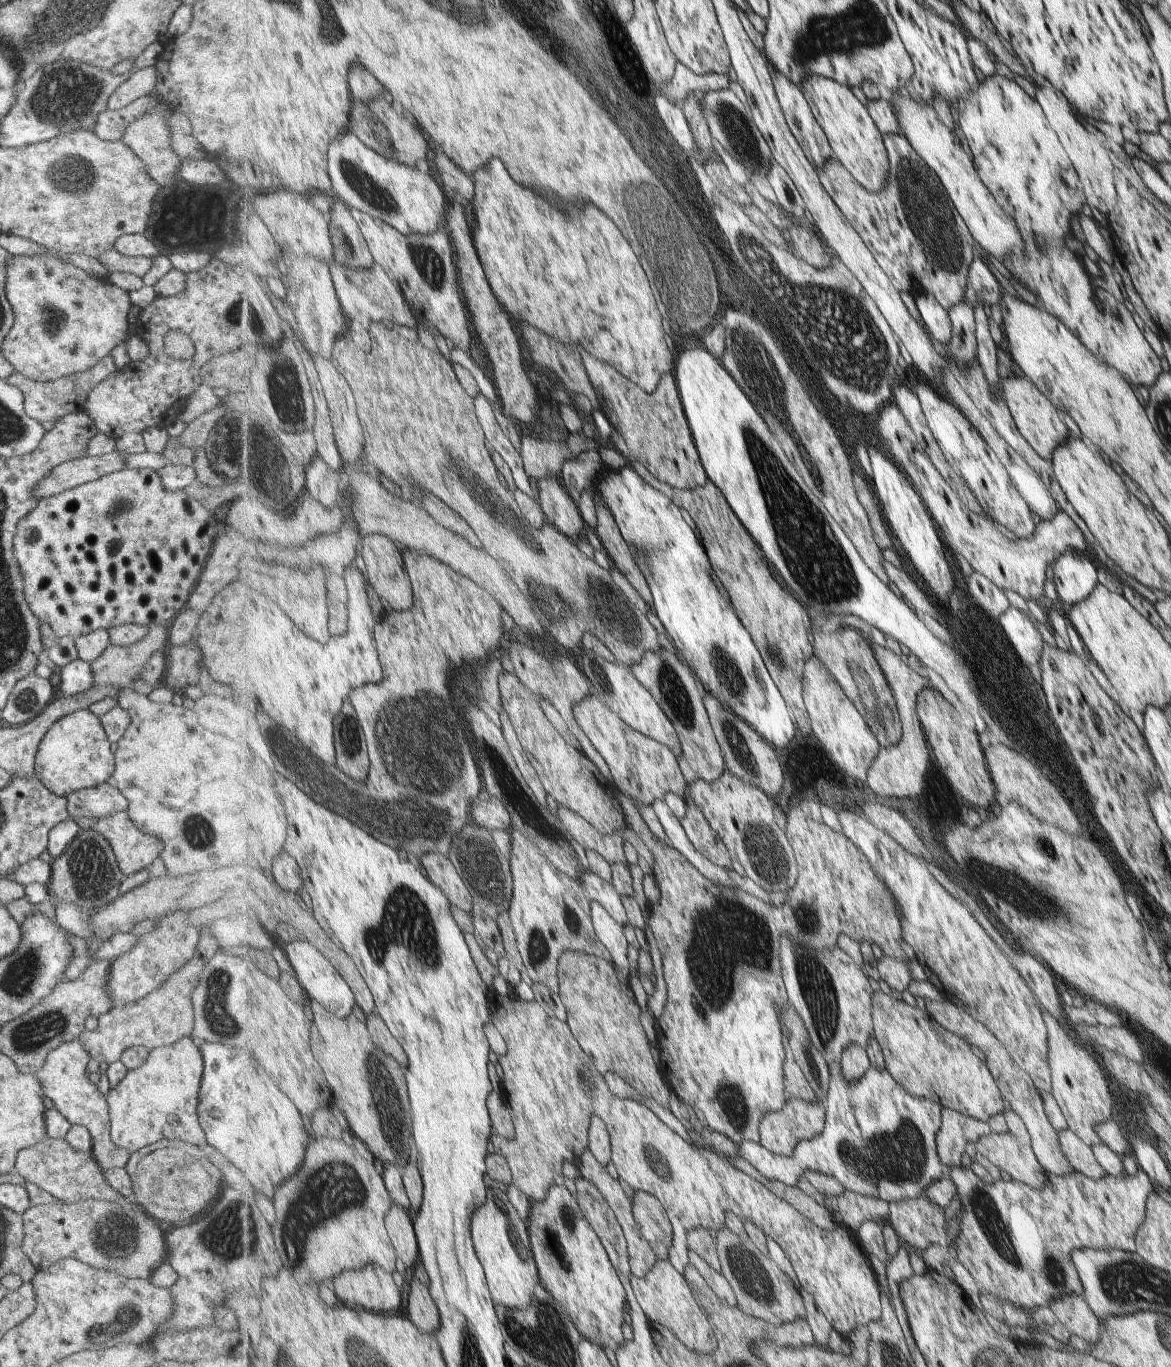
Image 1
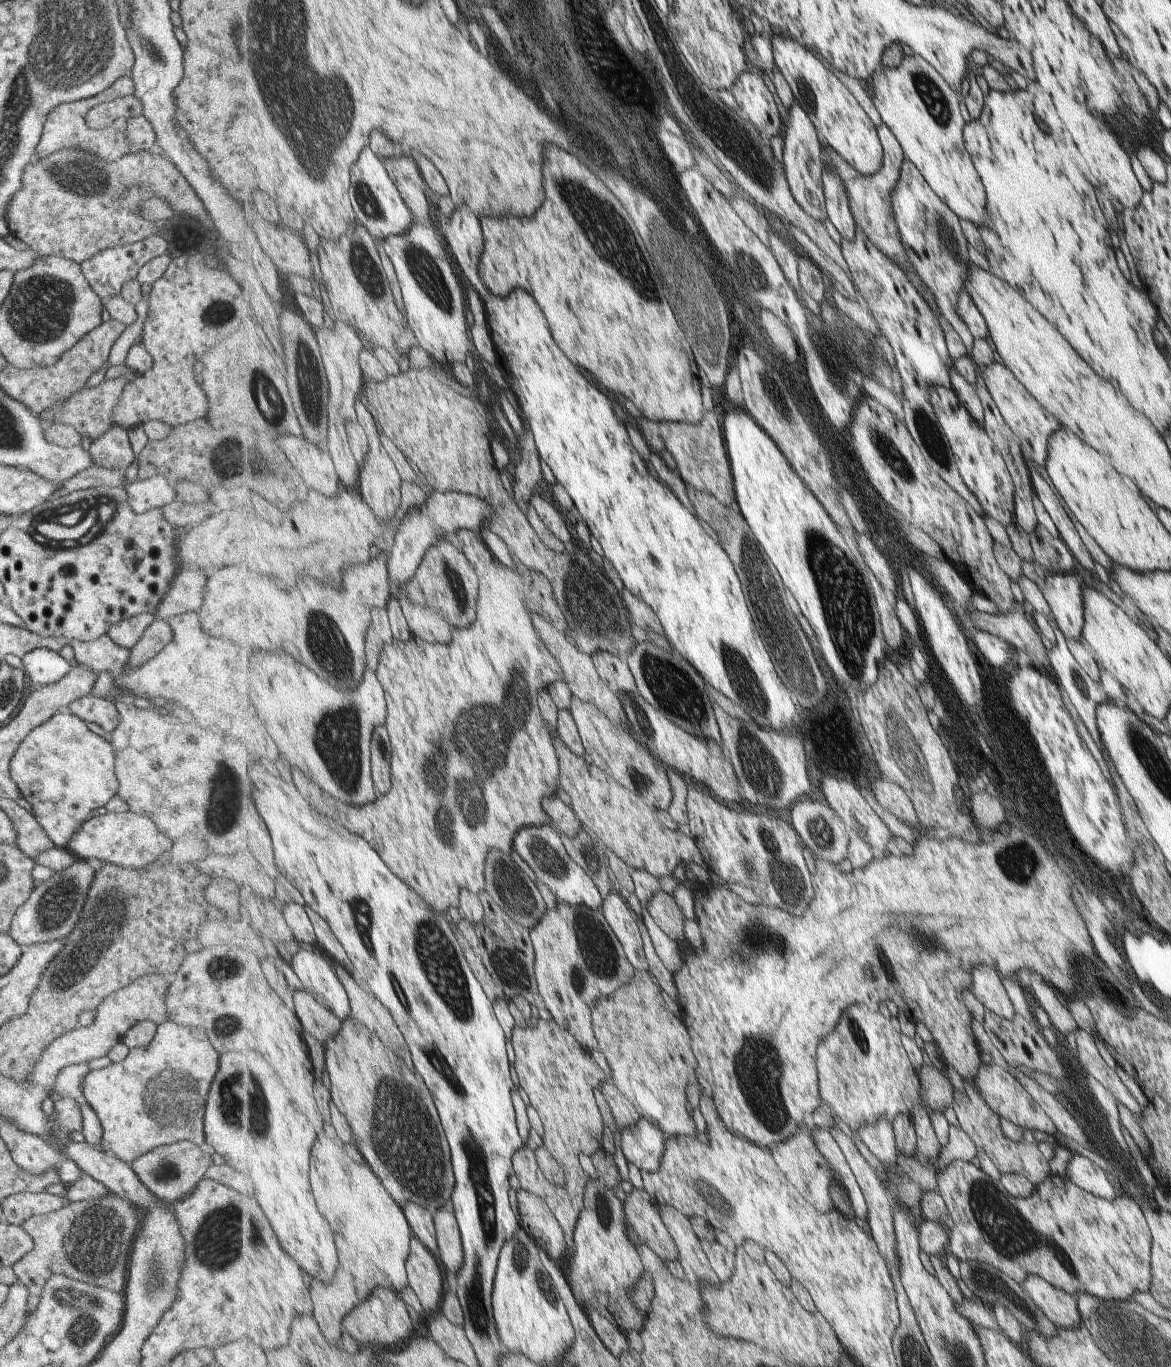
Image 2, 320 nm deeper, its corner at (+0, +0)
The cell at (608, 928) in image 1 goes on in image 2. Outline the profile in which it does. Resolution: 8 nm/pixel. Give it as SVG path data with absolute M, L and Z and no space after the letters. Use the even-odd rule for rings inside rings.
M613 890L605 899L602 911L636 970L649 971L650 964L644 949L644 936L636 916L624 900L624 893Z

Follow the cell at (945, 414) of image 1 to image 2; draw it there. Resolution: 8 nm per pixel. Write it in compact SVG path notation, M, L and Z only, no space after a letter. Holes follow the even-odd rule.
M931 386L928 399L938 426L949 445L962 483L977 500L982 512L1005 527L1014 522L1014 486L1005 461L994 447L987 433L971 418L951 388Z

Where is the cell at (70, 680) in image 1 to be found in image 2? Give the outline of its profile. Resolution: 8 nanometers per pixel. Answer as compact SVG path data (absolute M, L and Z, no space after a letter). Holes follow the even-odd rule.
M42 647L27 651L20 660L27 680L35 688L58 681L72 666L56 652Z

